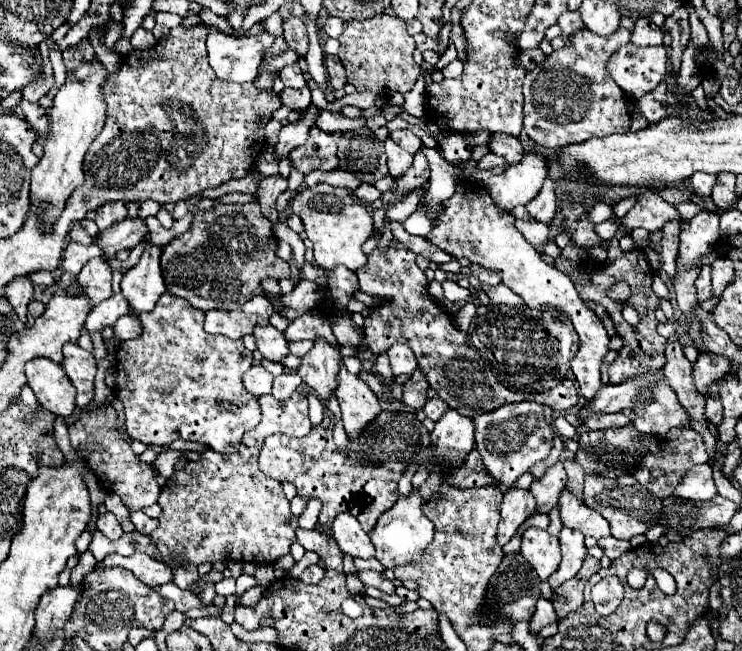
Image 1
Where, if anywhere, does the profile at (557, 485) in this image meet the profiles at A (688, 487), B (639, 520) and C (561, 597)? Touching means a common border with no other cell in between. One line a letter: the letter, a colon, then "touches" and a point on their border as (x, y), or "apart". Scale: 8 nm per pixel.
A: apart
B: apart
C: apart

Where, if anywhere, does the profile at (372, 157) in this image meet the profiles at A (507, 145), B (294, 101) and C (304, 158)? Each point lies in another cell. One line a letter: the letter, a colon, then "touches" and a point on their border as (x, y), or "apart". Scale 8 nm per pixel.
A: apart
B: apart
C: touches (337, 149)

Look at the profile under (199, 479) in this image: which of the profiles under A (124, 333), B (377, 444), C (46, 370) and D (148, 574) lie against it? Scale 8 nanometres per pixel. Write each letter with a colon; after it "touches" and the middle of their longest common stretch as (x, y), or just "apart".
A: apart
B: touches (262, 446)
C: apart
D: touches (170, 571)

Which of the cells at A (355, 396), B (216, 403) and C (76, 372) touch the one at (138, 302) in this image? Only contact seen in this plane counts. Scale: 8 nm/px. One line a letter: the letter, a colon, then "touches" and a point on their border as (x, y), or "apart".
A: apart
B: touches (154, 306)
C: apart

